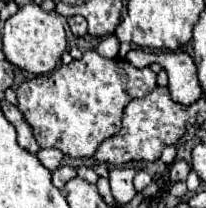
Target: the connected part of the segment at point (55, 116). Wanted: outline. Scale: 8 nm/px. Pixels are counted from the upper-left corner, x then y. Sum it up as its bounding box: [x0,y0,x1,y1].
[16,50,156,158]

